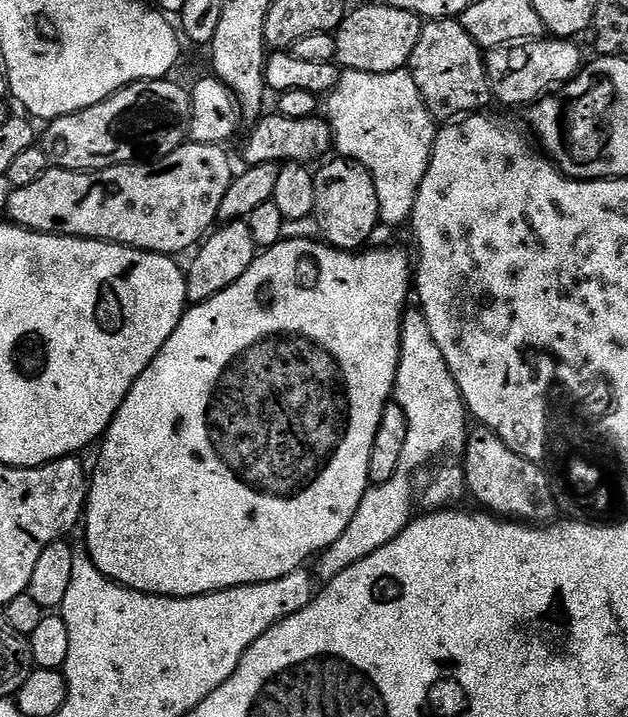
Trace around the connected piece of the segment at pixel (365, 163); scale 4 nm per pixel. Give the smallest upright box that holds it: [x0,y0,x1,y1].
[326,70,438,228]

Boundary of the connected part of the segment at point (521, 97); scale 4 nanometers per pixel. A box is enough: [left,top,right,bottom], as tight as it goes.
[484,38,582,106]

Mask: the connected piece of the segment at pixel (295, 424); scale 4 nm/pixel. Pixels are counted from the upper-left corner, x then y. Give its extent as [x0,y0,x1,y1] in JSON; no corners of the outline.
[82,239,414,596]

